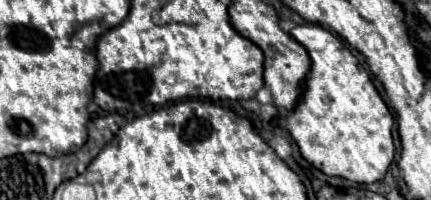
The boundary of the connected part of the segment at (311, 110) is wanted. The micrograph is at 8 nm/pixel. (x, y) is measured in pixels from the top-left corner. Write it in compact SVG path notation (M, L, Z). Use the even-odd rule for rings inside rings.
M301 24L295 26L289 32L299 44L303 44L309 52L311 58L311 72L309 72L309 82L305 86L305 92L301 96L301 102L295 106L295 110L287 112L285 116L279 116L277 122L289 130L293 140L297 142L303 158L311 162L315 168L323 170L329 176L341 176L357 184L373 184L385 178L385 172L389 170L393 156L395 156L395 146L393 146L393 116L379 96L377 88L373 86L369 74L365 68L359 64L359 60L351 54L349 48L343 46L343 42L329 32L327 28L319 24Z

